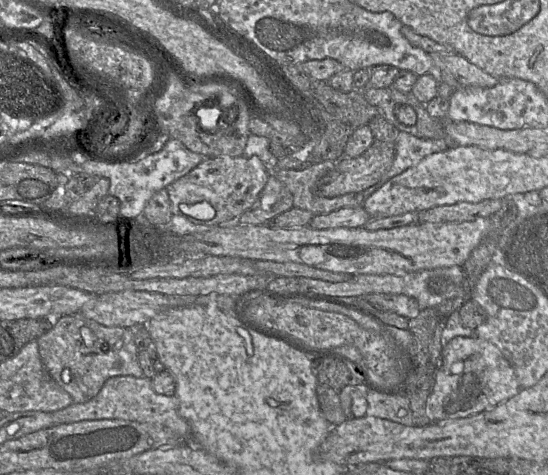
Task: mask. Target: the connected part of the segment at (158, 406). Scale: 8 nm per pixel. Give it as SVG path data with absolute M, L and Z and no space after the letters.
M116 376L108 379L100 392L85 403L73 403L68 407L52 412L55 424L74 423L86 420L123 419L158 424L179 436L180 442L192 442L189 423L179 413L179 403L175 395L156 393L152 380L146 377Z

